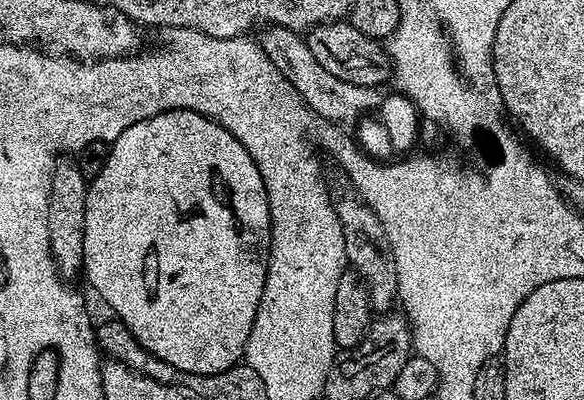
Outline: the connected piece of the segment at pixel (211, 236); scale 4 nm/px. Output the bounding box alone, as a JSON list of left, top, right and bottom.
[81,110,271,374]

